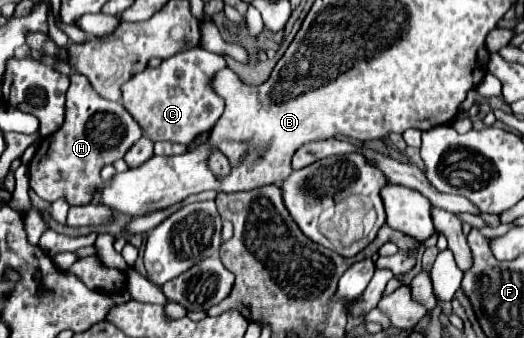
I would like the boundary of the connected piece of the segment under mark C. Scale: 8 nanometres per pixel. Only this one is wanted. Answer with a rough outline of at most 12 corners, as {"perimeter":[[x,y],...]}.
{"perimeter":[[202,46],[146,68],[122,104],[152,142],[192,146],[224,112]]}

